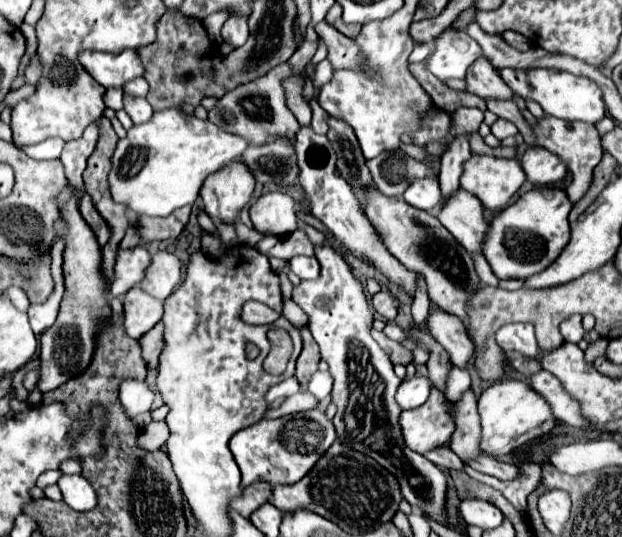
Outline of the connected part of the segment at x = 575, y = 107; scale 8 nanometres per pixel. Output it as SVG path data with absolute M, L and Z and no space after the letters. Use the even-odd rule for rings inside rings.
M503 68L499 74L517 96L521 96L525 102L527 100L537 102L543 108L543 112L549 116L561 120L581 120L587 124L597 124L599 120L605 118L605 104L601 98L601 90L591 80L549 68L533 68L533 70Z

